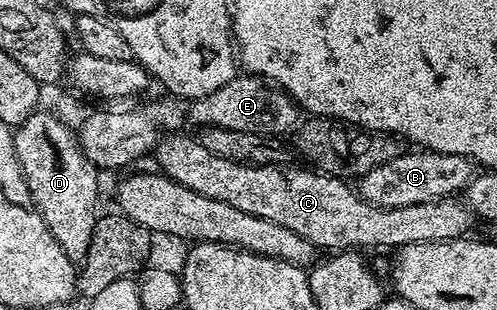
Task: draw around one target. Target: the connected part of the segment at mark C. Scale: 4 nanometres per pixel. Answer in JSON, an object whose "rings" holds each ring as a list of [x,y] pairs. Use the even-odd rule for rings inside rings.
{"rings":[[[185,132],[172,133],[163,136],[159,140],[153,154],[153,160],[158,160],[157,168],[165,176],[170,177],[176,183],[188,187],[205,197],[211,197],[217,201],[228,203],[240,211],[246,211],[248,215],[254,215],[260,219],[266,219],[272,223],[278,223],[280,227],[286,227],[288,231],[300,235],[311,241],[319,250],[326,251],[367,251],[366,249],[391,249],[397,250],[404,245],[416,243],[428,243],[429,241],[455,241],[465,238],[470,232],[470,224],[475,223],[473,212],[466,208],[465,204],[457,200],[429,201],[412,207],[400,207],[399,209],[381,209],[375,205],[369,205],[362,197],[359,197],[353,188],[350,189],[345,180],[340,177],[327,177],[324,173],[311,171],[309,168],[281,169],[278,163],[249,164],[239,163],[235,160],[222,158],[218,154],[208,151],[201,145],[199,138],[187,135]]]}

